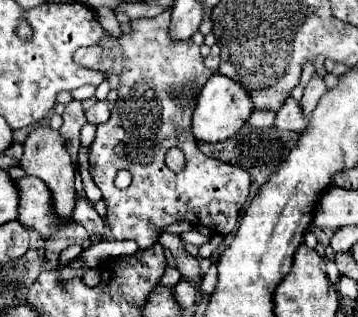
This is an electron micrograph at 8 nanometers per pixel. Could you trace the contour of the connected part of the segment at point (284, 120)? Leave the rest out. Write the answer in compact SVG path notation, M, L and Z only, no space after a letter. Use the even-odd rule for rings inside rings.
M287 98L283 108L277 112L275 128L287 130L287 132L301 132L305 126L307 126L307 120L305 120L305 116L301 112L299 102L295 102L293 98Z

